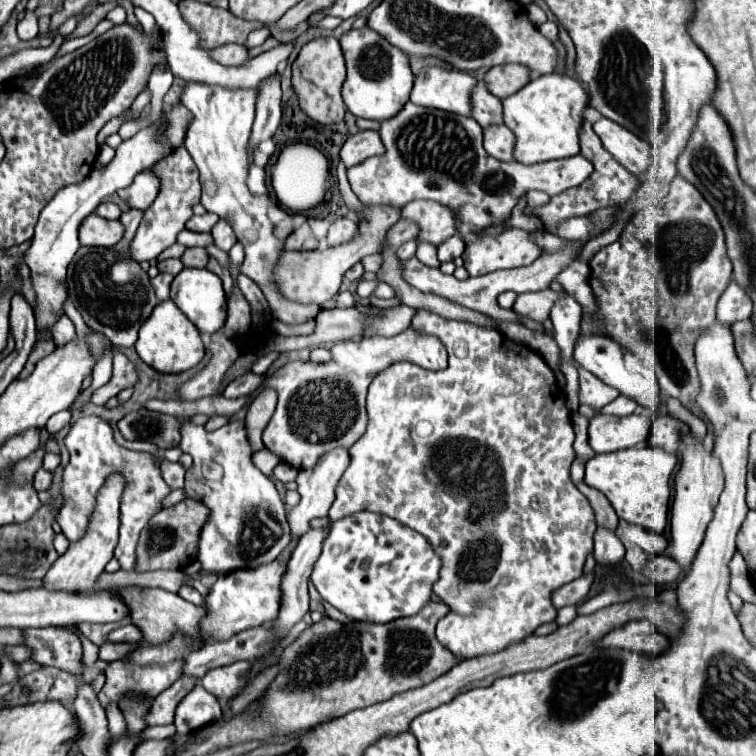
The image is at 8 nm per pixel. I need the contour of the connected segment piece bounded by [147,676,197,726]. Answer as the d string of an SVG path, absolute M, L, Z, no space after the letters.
M181 676L173 686L163 690L159 696L153 698L151 710L147 714L147 724L157 726L157 724L173 724L173 714L177 704L193 690L197 680L189 680L189 676Z

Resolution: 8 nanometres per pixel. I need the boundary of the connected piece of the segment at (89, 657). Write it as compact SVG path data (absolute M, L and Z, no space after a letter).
M77 631L83 646L82 663L91 667L98 660L99 647L88 640L80 631Z

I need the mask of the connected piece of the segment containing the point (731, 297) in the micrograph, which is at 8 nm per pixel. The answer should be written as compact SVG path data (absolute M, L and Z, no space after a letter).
M735 282L729 284L729 288L723 292L723 296L719 298L717 304L717 320L721 324L735 324L737 320L747 320L751 316L751 300L749 296L743 292L743 288L739 288Z

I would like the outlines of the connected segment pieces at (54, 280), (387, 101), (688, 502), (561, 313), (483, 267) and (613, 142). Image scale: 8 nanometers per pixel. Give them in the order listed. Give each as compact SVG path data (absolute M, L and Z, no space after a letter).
M175 102L169 110L163 112L163 124L151 124L149 128L137 132L133 138L121 142L115 150L115 158L107 166L93 168L93 172L89 172L89 176L81 180L81 184L71 184L61 188L61 192L57 192L57 196L53 196L53 200L49 200L49 204L41 210L35 234L31 238L31 246L25 252L25 264L31 268L31 284L37 298L37 306L35 306L37 330L49 330L65 314L63 312L63 304L67 300L65 274L69 262L73 260L75 252L81 246L77 232L83 218L93 214L93 210L107 196L111 196L121 188L127 188L139 172L151 168L157 160L165 158L175 148L179 148L185 140L189 120L191 120L191 112L181 102Z
M369 26L359 30L351 28L339 38L345 64L347 64L347 78L341 86L341 98L347 110L357 118L369 118L383 122L395 116L405 102L409 102L409 92L413 88L413 72L409 68L409 58L399 50L393 48L385 38L377 36Z
M687 432L685 444L681 444L681 466L675 474L675 498L671 506L671 558L683 564L683 568L693 562L721 492L723 476L721 464L717 464L717 456L713 456L711 450L705 450L703 440L695 440L693 434Z
M565 296L561 298L553 310L551 310L551 322L553 322L553 330L555 330L555 340L561 348L561 356L563 356L563 364L561 364L561 372L567 380L565 384L565 394L567 394L567 404L571 414L577 412L579 408L579 400L577 400L577 392L579 392L579 384L577 384L577 368L573 362L573 344L579 336L579 322L581 322L581 306L575 302L573 296Z
M507 226L499 234L477 236L473 242L467 242L463 262L469 276L483 276L497 268L529 266L539 256L541 248L527 230Z
M609 118L597 120L593 124L593 130L603 142L605 150L631 174L641 174L647 170L647 158L651 156L651 148L645 140L637 138L633 132Z

